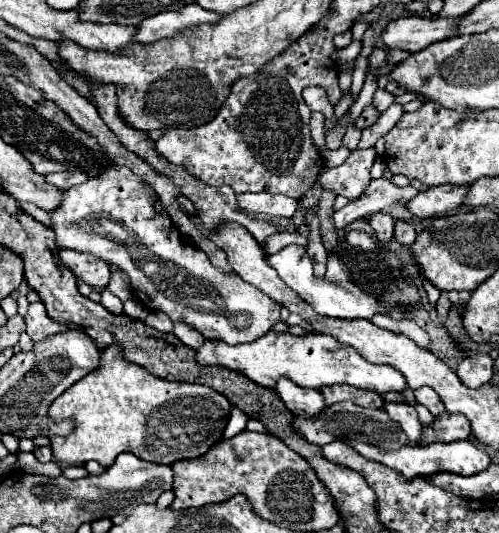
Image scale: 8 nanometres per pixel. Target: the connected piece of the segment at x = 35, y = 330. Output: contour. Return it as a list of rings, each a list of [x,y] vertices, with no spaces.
[[[30,303],[30,309],[26,313],[26,333],[32,337],[32,341],[44,341],[50,335],[58,335],[68,331],[66,325],[60,325],[52,321],[44,309],[44,303]]]

